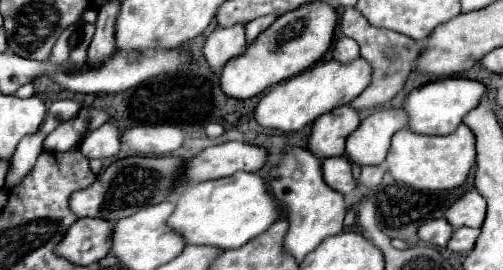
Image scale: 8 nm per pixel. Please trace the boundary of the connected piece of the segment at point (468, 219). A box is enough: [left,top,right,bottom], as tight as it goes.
[446,192,486,228]

